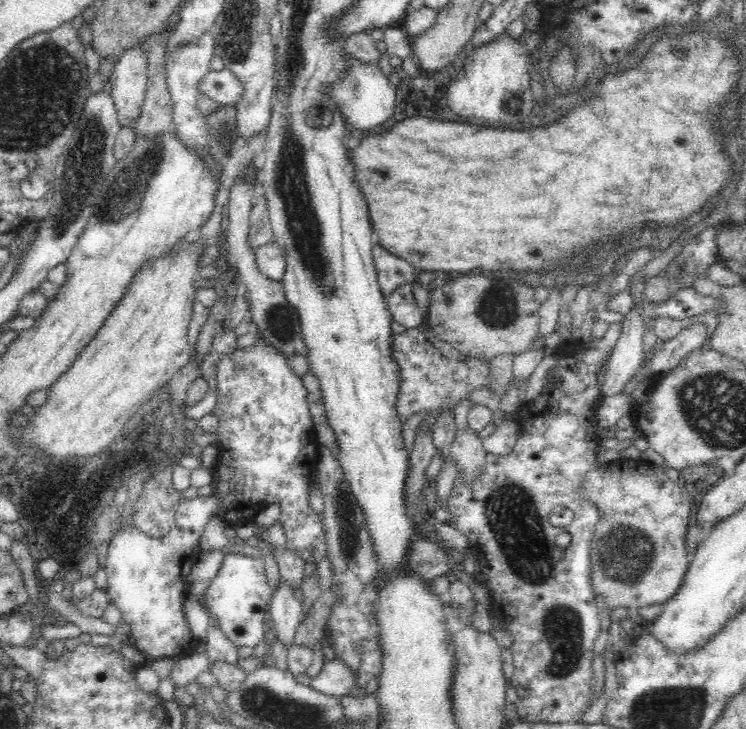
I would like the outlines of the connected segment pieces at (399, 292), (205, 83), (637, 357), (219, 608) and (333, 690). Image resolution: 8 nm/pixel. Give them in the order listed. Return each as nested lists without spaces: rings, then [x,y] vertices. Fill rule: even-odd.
[[[411,283],[400,284],[387,297],[388,311],[392,319],[406,329],[421,328],[424,317],[418,309]]]
[[[229,69],[210,71],[198,84],[198,94],[206,94],[218,107],[238,105],[242,99],[244,87],[238,77]]]
[[[634,306],[625,316],[622,320],[622,334],[608,356],[606,379],[600,387],[602,396],[622,394],[624,385],[643,362],[643,335],[646,328],[643,310]]]
[[[230,553],[224,556],[218,574],[208,586],[204,603],[212,619],[220,625],[226,638],[236,646],[255,648],[264,639],[264,616],[271,598],[271,588],[264,571],[264,560],[254,556]]]
[[[335,656],[332,660],[325,660],[319,674],[307,680],[307,683],[322,694],[341,697],[346,695],[350,688],[354,688],[356,675],[342,659]]]

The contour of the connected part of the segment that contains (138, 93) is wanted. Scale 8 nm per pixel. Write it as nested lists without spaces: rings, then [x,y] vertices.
[[[139,42],[127,48],[113,64],[109,82],[120,128],[124,126],[133,128],[140,116],[148,80],[146,64],[148,64],[146,51]]]

